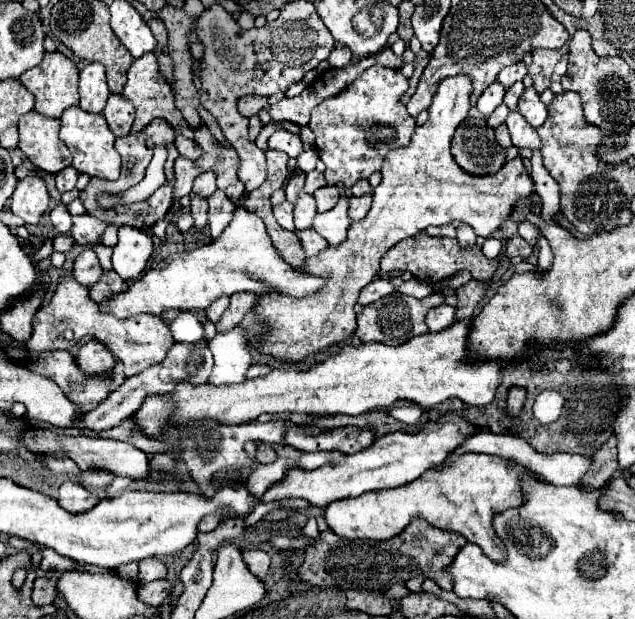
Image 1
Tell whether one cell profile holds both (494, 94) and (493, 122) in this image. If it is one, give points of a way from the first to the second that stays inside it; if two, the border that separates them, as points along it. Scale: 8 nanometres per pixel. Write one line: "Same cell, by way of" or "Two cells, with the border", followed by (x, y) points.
Two cells, with the border (487, 119), (490, 117), (490, 114), (492, 114), (492, 112), (494, 112), (494, 110), (496, 110), (498, 106), (500, 106), (500, 104), (504, 103)

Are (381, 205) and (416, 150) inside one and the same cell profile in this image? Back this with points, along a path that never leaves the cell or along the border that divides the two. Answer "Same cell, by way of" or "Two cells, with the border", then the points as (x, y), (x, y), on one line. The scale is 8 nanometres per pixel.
Same cell, by way of (382, 201)

